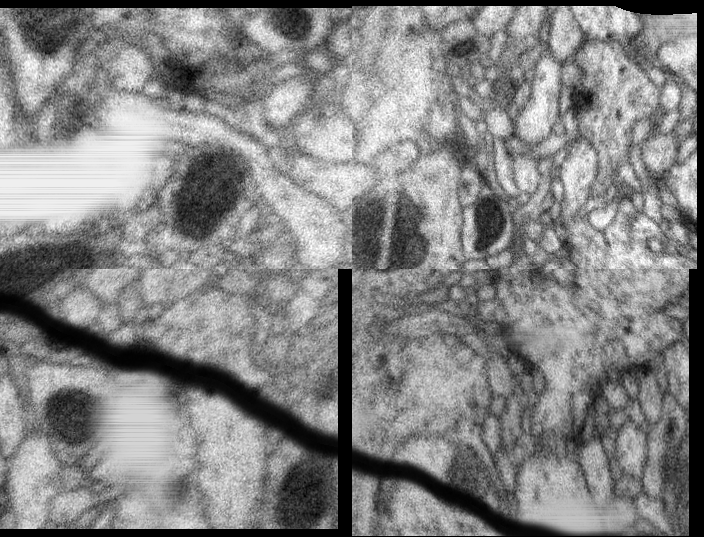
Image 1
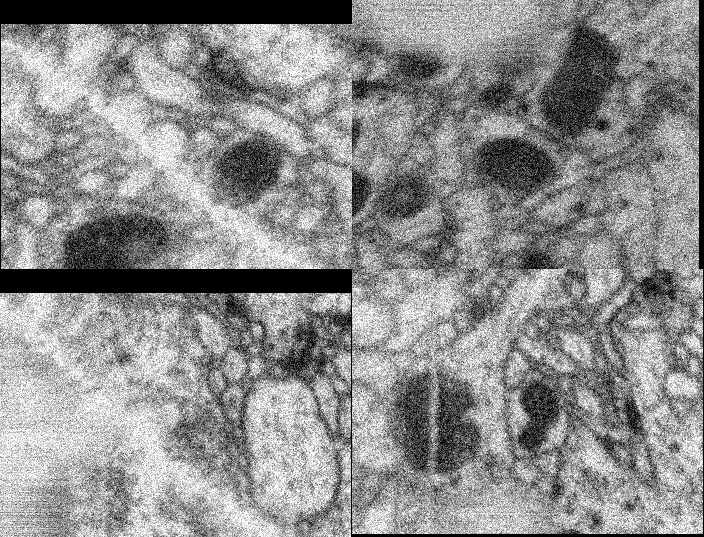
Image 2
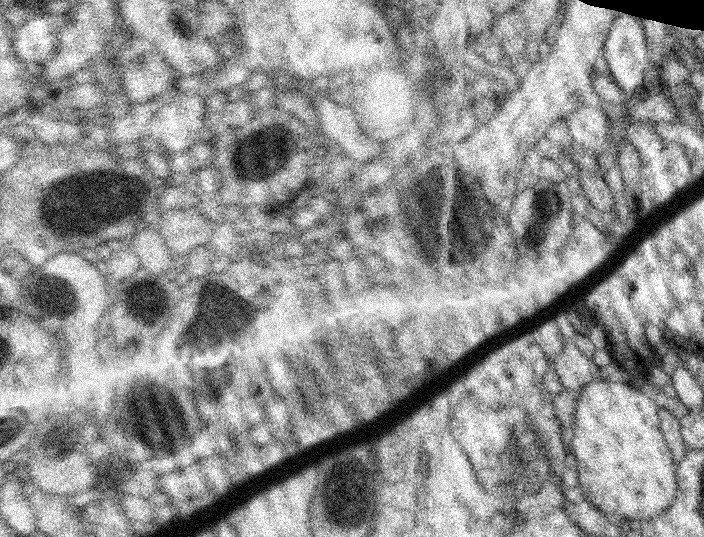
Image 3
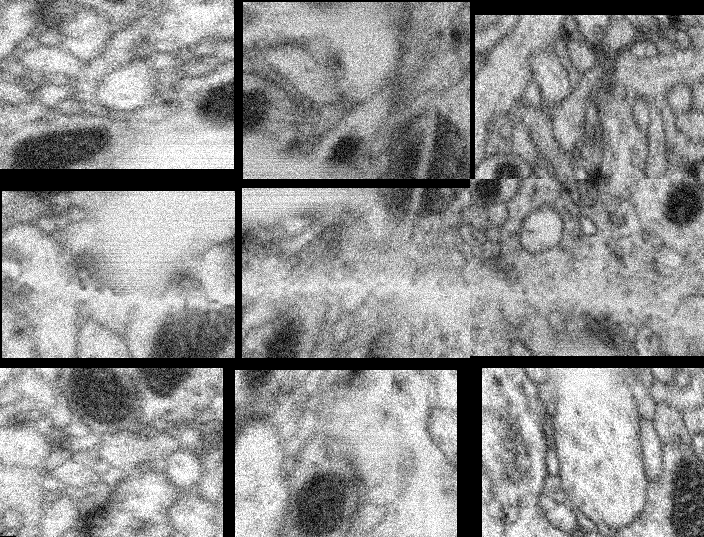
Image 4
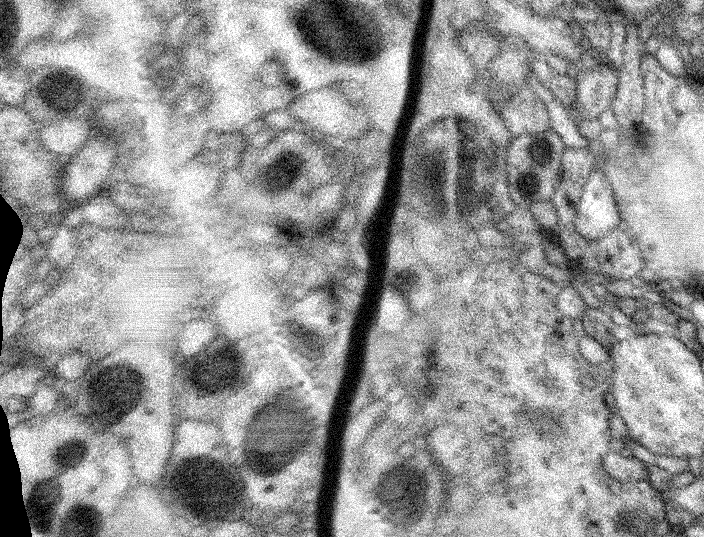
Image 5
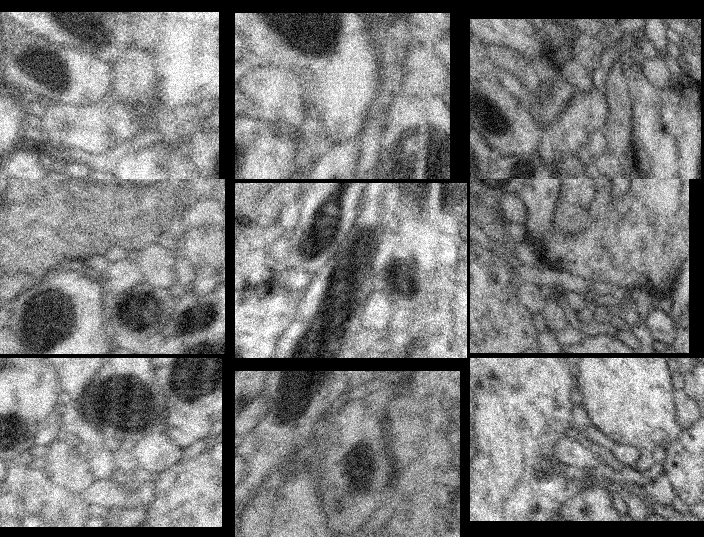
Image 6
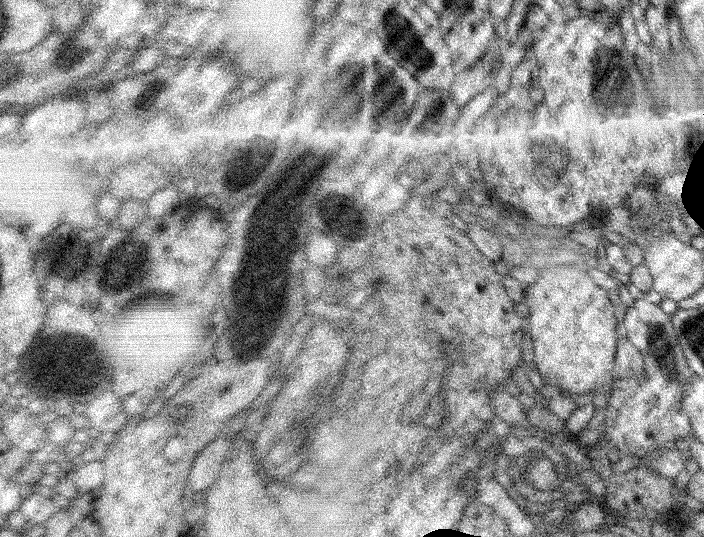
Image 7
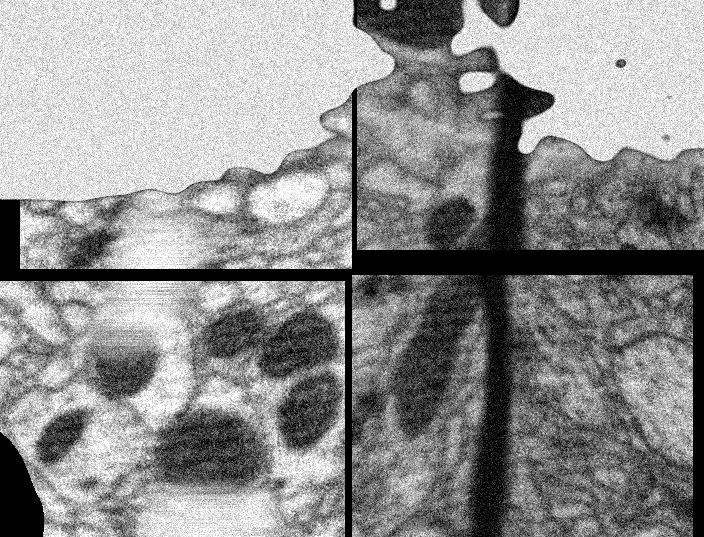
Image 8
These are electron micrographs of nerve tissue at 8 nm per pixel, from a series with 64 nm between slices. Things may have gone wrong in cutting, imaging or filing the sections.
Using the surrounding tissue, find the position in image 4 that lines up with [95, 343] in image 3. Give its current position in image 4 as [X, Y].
[69, 318]

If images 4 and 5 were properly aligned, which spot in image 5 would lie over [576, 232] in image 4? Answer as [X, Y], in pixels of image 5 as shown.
[636, 208]

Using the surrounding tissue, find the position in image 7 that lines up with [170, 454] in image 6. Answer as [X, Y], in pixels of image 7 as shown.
[125, 417]

